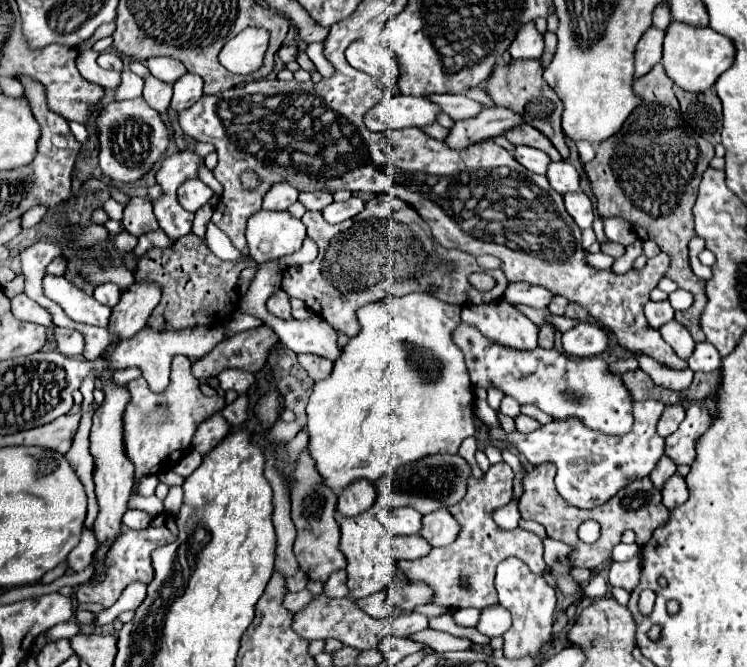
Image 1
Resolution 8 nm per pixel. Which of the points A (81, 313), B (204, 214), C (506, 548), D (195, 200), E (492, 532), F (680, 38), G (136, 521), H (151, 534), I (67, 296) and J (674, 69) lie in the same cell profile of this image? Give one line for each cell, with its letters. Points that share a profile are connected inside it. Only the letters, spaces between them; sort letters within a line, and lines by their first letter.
A I
B
C E
D
F J
G
H

